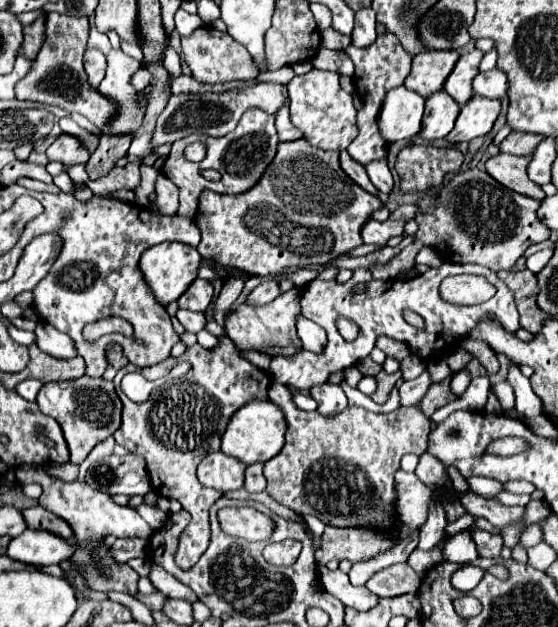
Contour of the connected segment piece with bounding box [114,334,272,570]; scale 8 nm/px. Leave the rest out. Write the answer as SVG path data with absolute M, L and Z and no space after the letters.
M224 334L218 338L216 348L204 348L198 342L182 354L182 360L192 364L192 370L182 378L172 380L164 390L154 390L152 396L136 404L128 400L120 390L120 380L126 372L134 370L134 364L124 366L116 378L114 386L122 400L122 424L114 432L114 440L126 450L142 456L148 466L152 490L164 498L178 500L184 510L192 514L192 522L184 528L176 552L178 568L192 568L202 552L210 544L210 522L208 510L222 496L210 488L204 488L196 478L196 466L200 460L220 450L220 436L224 434L228 420L236 410L240 410L250 400L268 399L268 386L272 382L270 374L240 356L236 344Z

